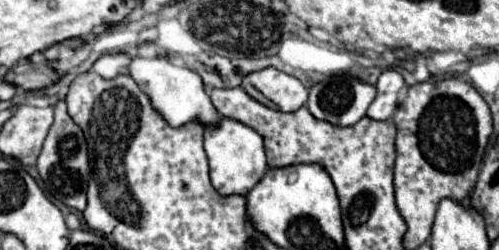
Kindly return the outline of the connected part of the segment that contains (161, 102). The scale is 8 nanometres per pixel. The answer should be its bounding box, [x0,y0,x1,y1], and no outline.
[128,56,218,128]

